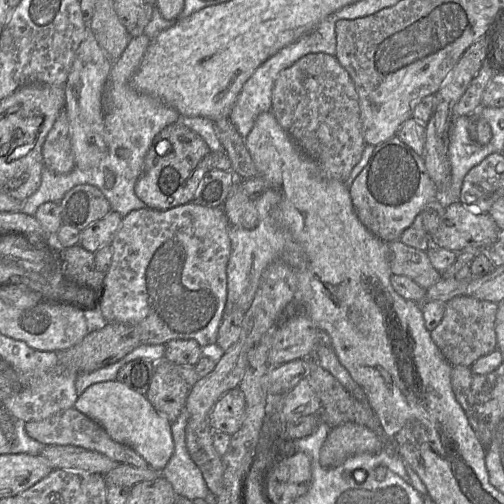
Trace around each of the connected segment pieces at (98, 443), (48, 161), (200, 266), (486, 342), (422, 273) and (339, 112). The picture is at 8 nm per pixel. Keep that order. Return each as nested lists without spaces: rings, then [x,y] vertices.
[[[74,407],[60,411],[41,421],[30,421],[25,424],[27,435],[46,446],[75,446],[95,451],[107,456],[118,464],[128,464],[137,468],[148,468],[148,463],[132,448],[115,442],[95,421],[88,418]]]
[[[65,110],[59,113],[43,143],[42,158],[44,166],[57,174],[69,173],[75,167]]]
[[[194,201],[170,209],[157,210],[149,207],[130,211],[123,217],[121,224],[111,241],[112,262],[104,275],[101,287],[100,309],[108,323],[130,323],[139,329],[142,344],[163,344],[176,339],[193,339],[203,348],[216,344],[219,326],[222,321],[227,298],[227,263],[231,253],[228,235],[229,222],[222,207],[207,207]]]
[[[467,295],[456,296],[445,303],[444,316],[430,332],[431,337],[452,366],[470,367],[478,358],[497,349],[495,319],[498,304]]]
[[[399,240],[386,243],[392,274],[406,276],[425,289],[442,278],[442,274],[432,266],[426,251],[408,246]]]
[[[309,53],[282,70],[273,86],[270,111],[305,155],[315,160],[329,177],[346,181],[359,162],[366,143],[362,133],[358,92],[350,75],[335,56]]]

